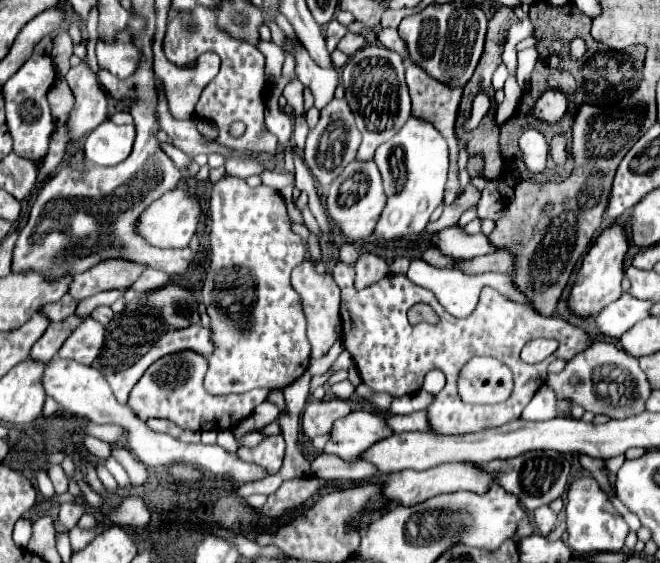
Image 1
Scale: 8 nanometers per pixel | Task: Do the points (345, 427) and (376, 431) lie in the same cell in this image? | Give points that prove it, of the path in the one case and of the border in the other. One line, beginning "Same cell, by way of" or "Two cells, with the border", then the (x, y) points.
Same cell, by way of (362, 421)

